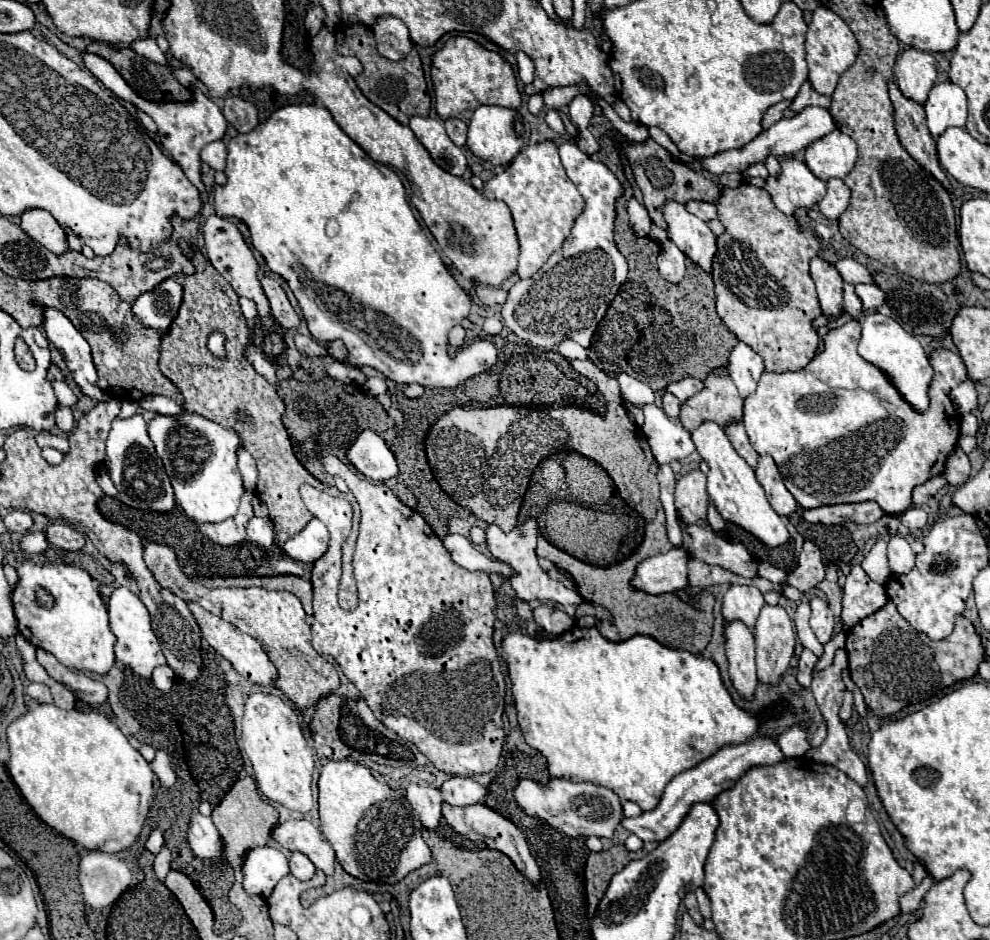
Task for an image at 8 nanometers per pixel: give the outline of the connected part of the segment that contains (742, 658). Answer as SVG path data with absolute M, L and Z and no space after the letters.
M728 621L724 625L724 643L734 687L742 697L752 699L758 683L754 663L754 633L742 621Z

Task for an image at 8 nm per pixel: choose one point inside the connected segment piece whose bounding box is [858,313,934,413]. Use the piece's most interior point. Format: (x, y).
(884, 343)

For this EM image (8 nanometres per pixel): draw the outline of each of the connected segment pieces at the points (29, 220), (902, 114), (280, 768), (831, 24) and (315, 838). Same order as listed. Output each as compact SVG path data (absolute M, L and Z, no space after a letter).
M30 209L30 211L26 211L22 215L22 225L20 227L22 227L22 231L26 235L30 235L34 241L44 245L54 255L62 255L62 253L68 251L66 233L54 221L54 217L50 213L46 213L44 209Z
M890 83L890 99L894 103L896 133L898 133L902 147L912 155L912 159L924 171L928 171L934 179L938 179L948 189L948 193L952 193L950 181L938 161L936 141L934 141L934 137L930 137L930 131L926 129L924 107L920 103L914 103L912 99L904 97L894 83Z
M252 693L244 707L242 719L242 741L244 751L254 767L254 779L260 793L288 811L308 813L314 805L312 799L312 775L314 775L314 755L306 743L298 713L280 697L266 693Z
M820 5L814 11L812 23L808 25L808 33L806 33L806 61L810 69L808 79L812 81L812 87L822 95L832 95L840 75L856 61L858 53L860 47L850 27L832 9Z
M306 819L286 821L274 827L272 839L276 839L282 847L290 851L304 853L316 865L316 869L324 871L326 875L334 873L334 863L336 863L334 849L330 847L322 831L316 829L310 821Z

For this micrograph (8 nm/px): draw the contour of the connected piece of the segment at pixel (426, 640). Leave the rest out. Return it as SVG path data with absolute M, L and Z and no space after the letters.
M334 455L322 457L324 469L346 481L350 493L360 505L360 533L354 555L354 577L358 585L358 607L344 611L338 605L340 583L340 549L352 527L352 507L310 485L302 485L300 495L306 509L326 523L330 531L328 551L314 563L314 623L312 645L320 655L332 655L342 673L358 687L362 699L400 739L412 741L430 763L446 775L482 775L490 773L502 755L504 743L504 695L506 681L500 671L498 651L494 647L494 587L486 573L470 573L452 561L440 537L430 529L420 513L400 503L392 489L380 481L368 481L356 475Z

